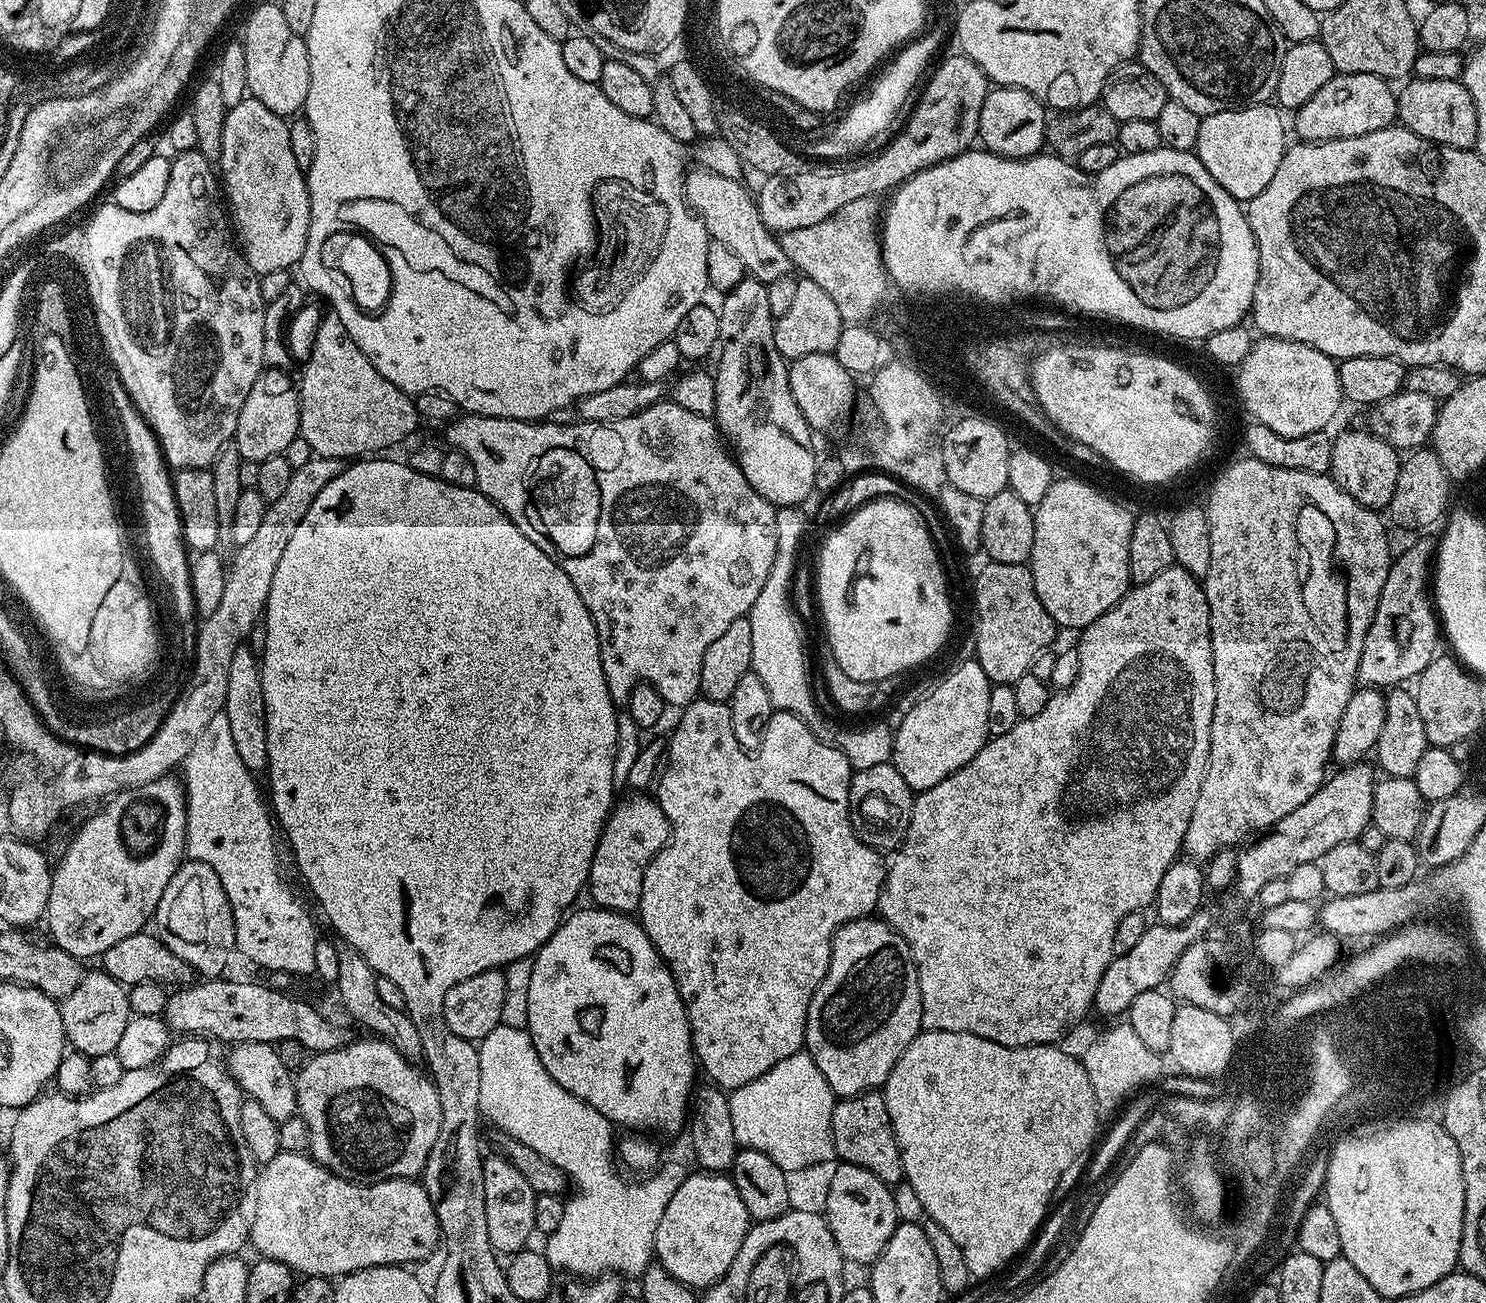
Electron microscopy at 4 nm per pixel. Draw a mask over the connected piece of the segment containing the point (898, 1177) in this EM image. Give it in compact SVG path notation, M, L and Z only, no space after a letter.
M879 1091L837 1099L832 1115L832 1137L837 1157L843 1163L862 1166L862 1170L870 1170L870 1174L889 1186L896 1186L904 1180L898 1142L892 1129L890 1114L886 1110L886 1102Z

